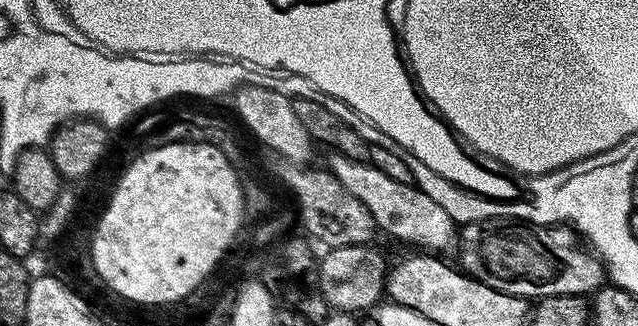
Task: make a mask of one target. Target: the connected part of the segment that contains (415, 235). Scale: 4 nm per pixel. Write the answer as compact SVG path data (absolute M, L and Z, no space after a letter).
M336 154L330 157L328 171L339 178L343 187L355 194L355 198L359 198L359 202L363 202L367 210L371 210L371 216L382 233L385 231L387 235L394 236L405 244L418 244L421 247L418 249L421 250L441 250L437 248L445 248L448 244L450 247L454 243L455 222L447 214L447 210L443 210L443 206L435 202L435 198L427 198L427 194L423 194L413 184L389 178L375 165L364 160L352 160Z

